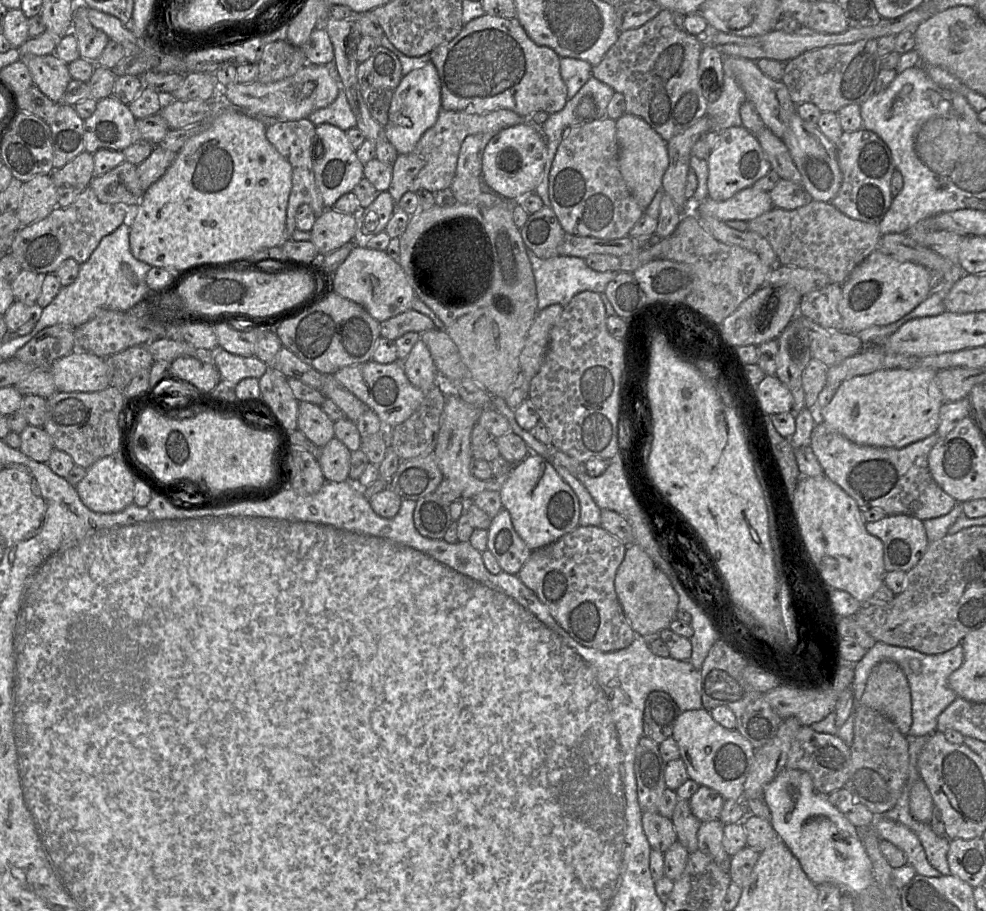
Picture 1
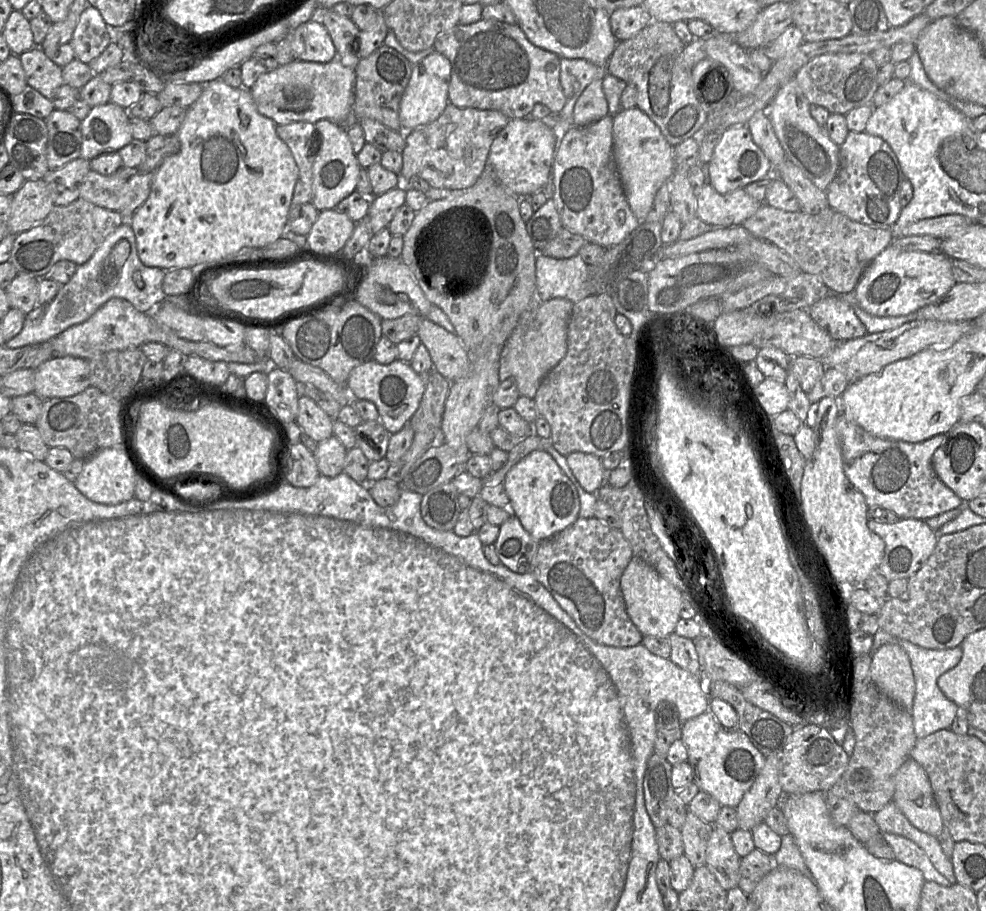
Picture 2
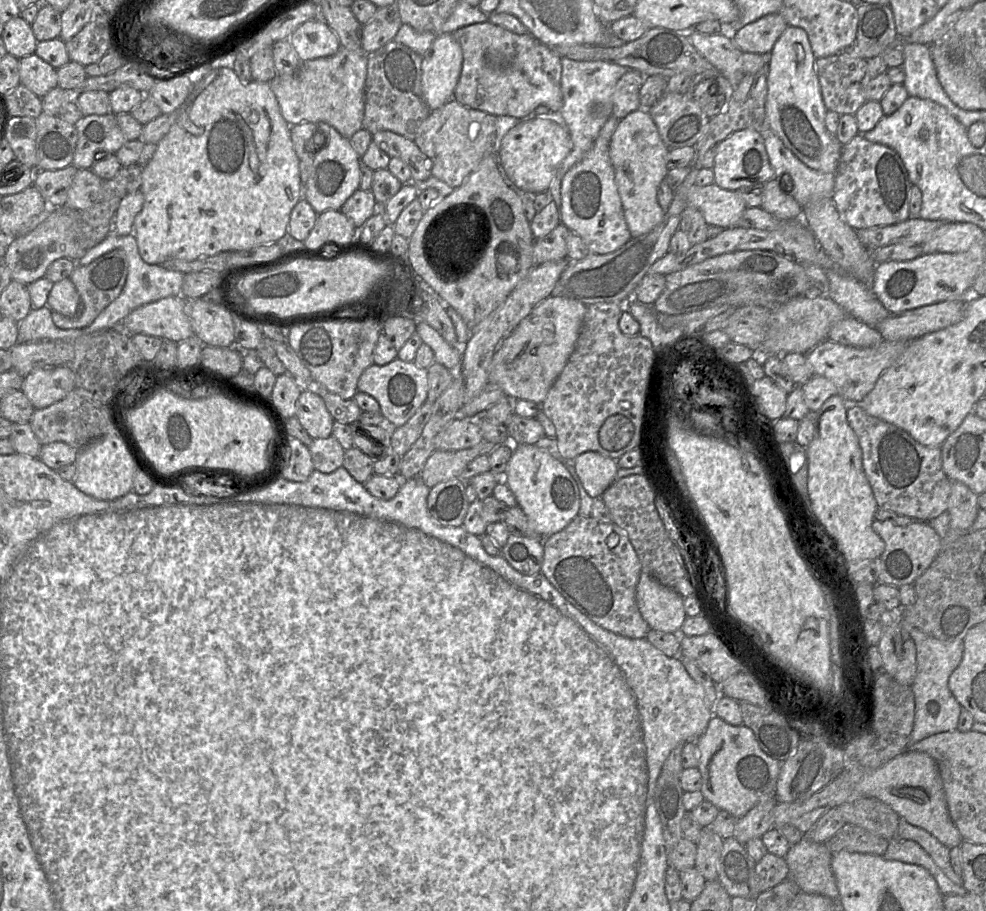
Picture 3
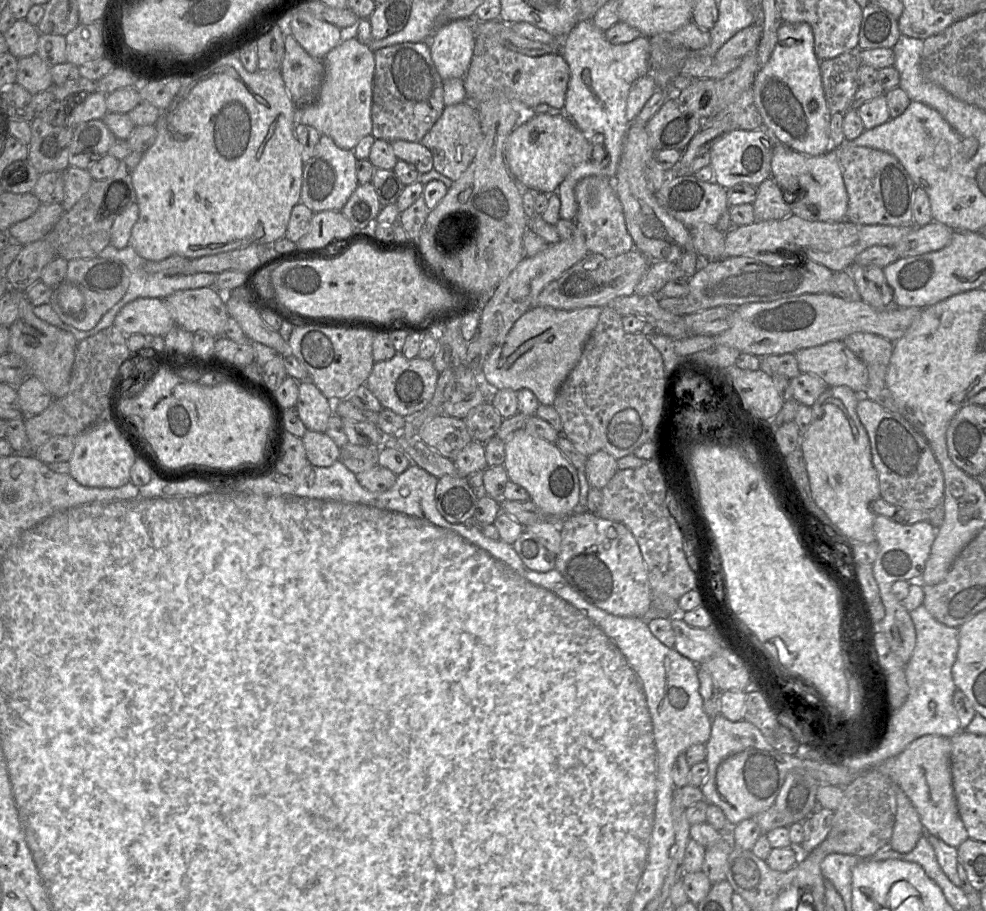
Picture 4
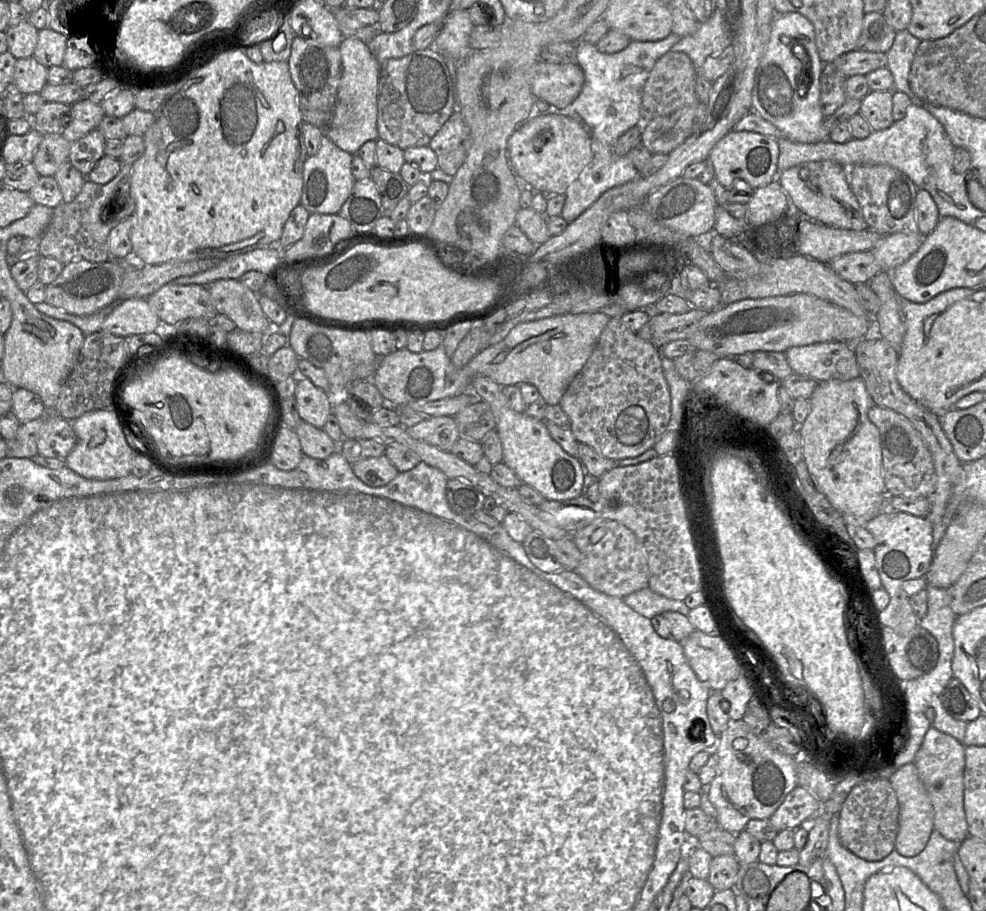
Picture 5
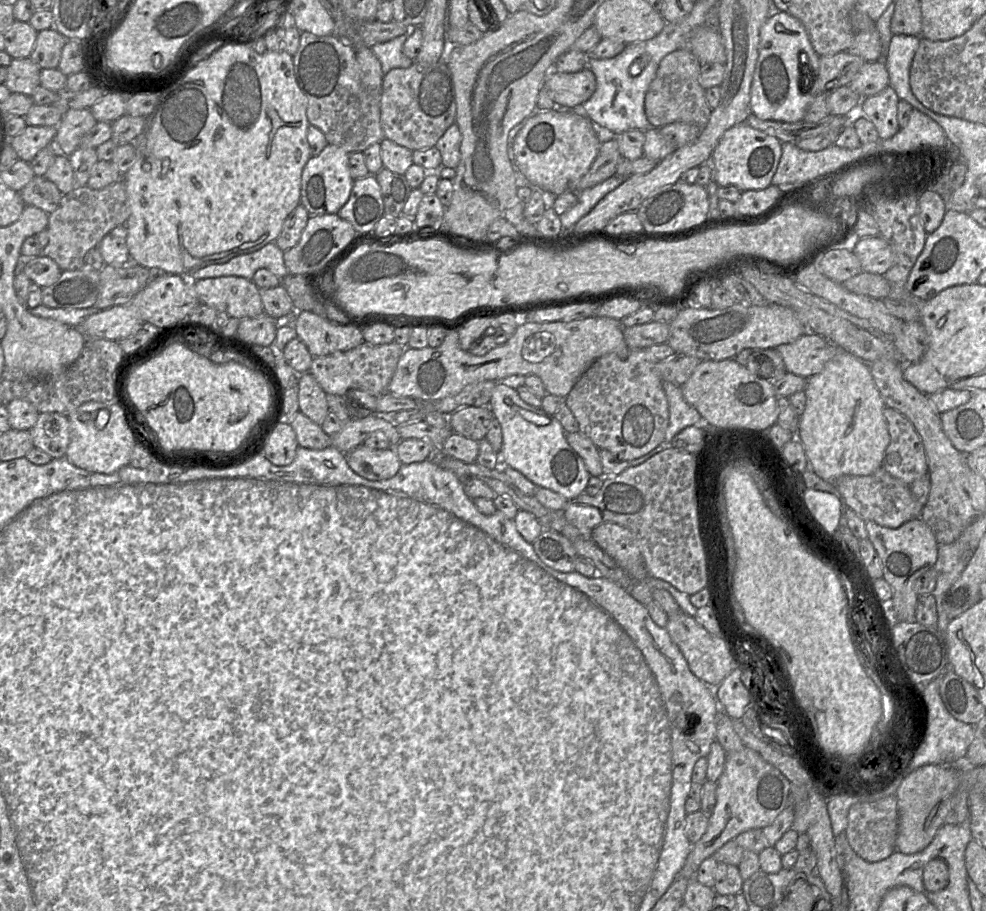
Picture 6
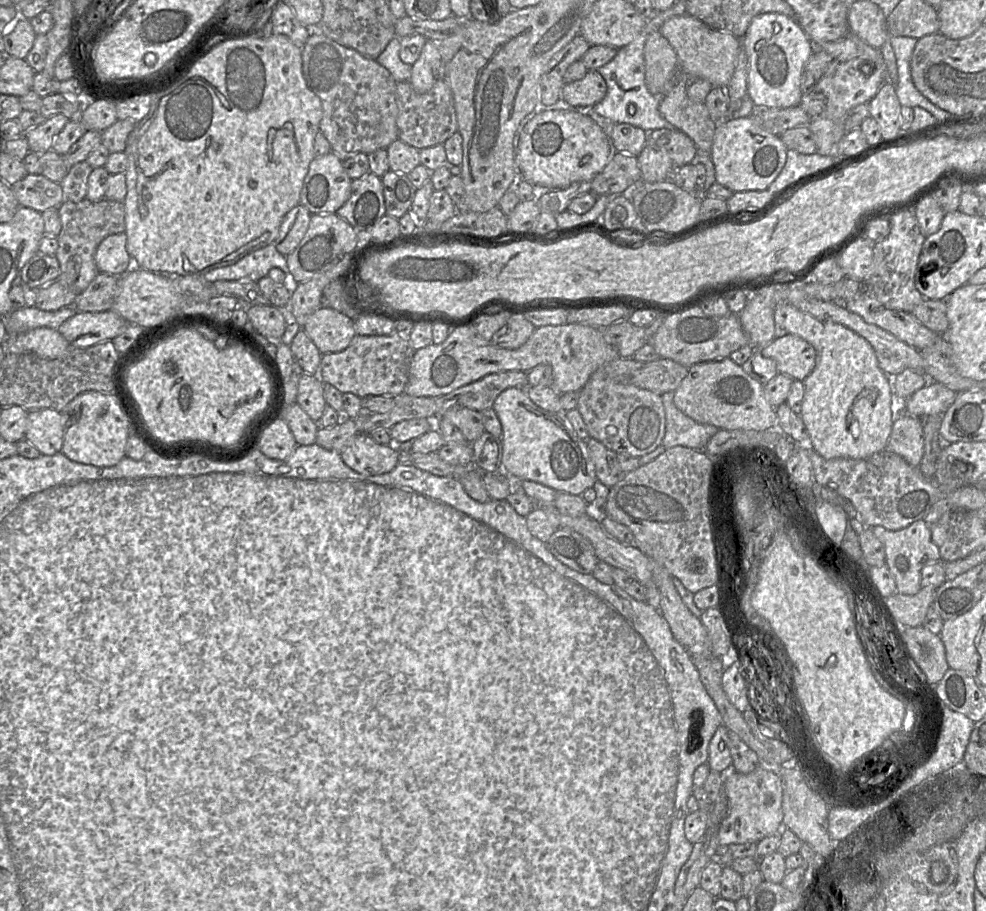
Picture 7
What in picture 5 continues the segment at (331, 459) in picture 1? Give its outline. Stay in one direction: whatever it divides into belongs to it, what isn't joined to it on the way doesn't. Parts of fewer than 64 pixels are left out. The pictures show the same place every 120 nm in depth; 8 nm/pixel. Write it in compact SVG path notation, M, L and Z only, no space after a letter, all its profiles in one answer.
M301 420L295 433L298 435L303 455L325 459L337 451L339 443L334 443L323 429L316 428L309 423Z

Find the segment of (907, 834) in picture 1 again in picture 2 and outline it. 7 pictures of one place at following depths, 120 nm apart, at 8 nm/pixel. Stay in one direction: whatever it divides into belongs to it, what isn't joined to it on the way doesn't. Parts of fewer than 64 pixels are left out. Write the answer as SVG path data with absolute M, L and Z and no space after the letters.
M887 832L883 833L883 837L893 849L895 859L903 864L919 869L926 881L936 882L945 887L952 885L935 869L924 850L916 843L903 836Z

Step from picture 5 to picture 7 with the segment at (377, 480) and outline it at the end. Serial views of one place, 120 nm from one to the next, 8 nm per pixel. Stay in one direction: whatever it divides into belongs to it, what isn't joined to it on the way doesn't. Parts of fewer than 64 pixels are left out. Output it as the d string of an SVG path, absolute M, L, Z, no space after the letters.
M366 433L356 434L340 456L348 467L365 476L388 473L403 460L395 444L378 444Z

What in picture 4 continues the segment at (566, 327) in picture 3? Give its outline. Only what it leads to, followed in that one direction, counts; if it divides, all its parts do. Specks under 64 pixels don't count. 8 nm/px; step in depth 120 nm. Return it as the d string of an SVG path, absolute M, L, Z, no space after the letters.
M537 306L526 311L511 327L501 344L494 347L485 359L481 370L481 383L487 390L512 389L515 392L527 388L537 397L540 404L551 406L556 394L579 362L585 343L599 320L601 307L584 307L560 310Z

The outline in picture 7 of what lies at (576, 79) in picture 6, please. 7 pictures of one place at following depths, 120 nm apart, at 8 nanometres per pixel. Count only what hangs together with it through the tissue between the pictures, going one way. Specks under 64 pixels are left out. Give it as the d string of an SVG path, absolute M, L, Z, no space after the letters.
M588 70L586 75L577 81L565 83L562 99L572 106L593 107L607 93L607 84L597 70Z

